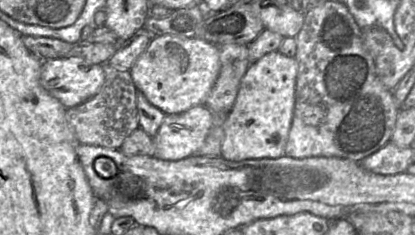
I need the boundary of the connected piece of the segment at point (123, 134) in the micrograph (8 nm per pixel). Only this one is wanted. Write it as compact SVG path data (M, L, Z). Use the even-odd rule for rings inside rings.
M101 65L105 81L100 91L84 103L66 109L66 118L79 144L120 149L124 140L139 128L137 88L129 71Z

